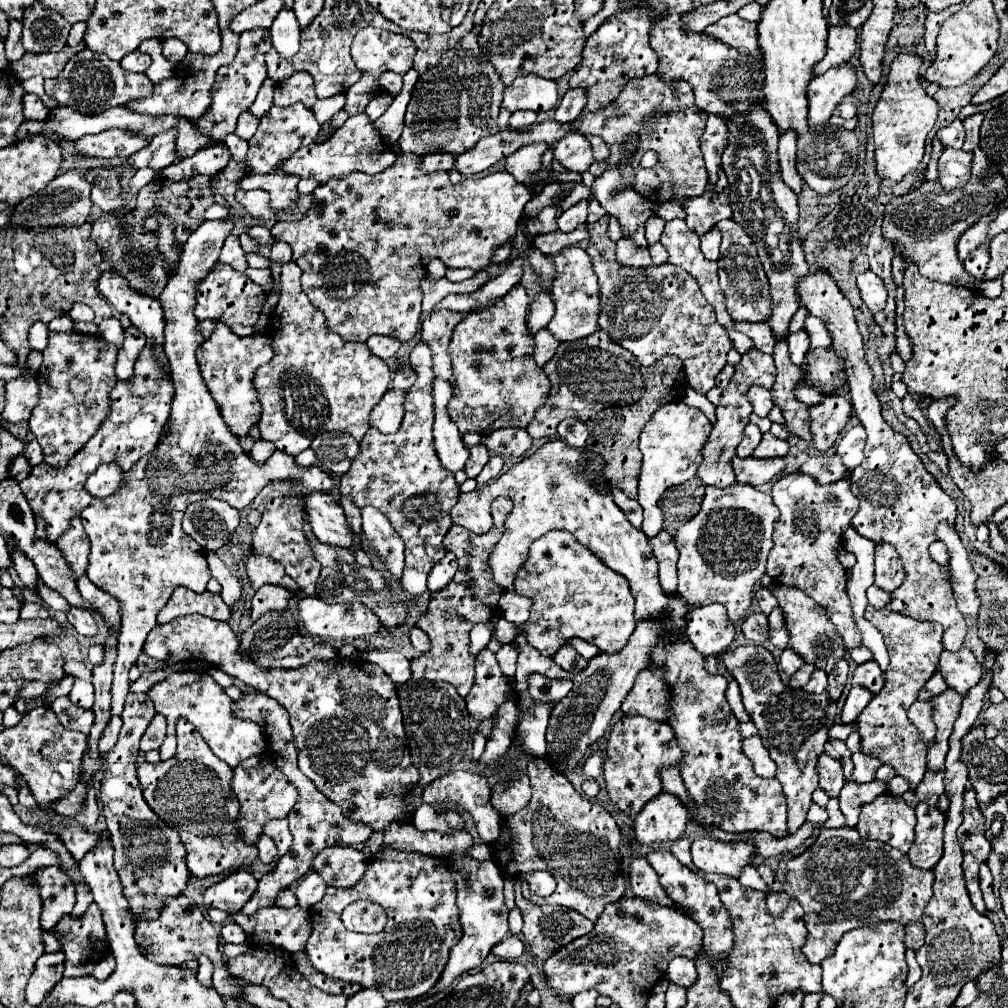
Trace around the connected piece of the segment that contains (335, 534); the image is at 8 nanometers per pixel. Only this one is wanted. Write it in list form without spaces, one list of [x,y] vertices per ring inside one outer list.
[[[310,492],[304,496],[304,506],[312,530],[320,542],[342,548],[352,546],[352,530],[344,518],[340,504],[330,494]]]

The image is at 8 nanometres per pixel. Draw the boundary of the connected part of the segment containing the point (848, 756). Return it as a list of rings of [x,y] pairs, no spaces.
[[[830,740],[830,742],[826,744],[824,752],[826,752],[830,758],[836,758],[836,760],[842,764],[844,776],[847,781],[850,781],[854,764],[852,764],[852,752],[848,750],[848,746],[846,746],[844,742]]]

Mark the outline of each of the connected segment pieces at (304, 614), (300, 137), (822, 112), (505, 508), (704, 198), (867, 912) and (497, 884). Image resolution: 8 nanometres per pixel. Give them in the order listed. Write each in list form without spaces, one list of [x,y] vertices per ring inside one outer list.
[[[304,596],[298,598],[296,604],[298,620],[304,628],[304,632],[312,638],[326,638],[326,640],[346,640],[346,638],[364,638],[368,634],[374,634],[380,630],[378,616],[368,610],[364,604],[352,602],[352,604],[324,604],[316,596]]]
[[[298,102],[298,104],[286,106],[286,108],[274,106],[260,118],[258,130],[248,142],[250,148],[248,148],[246,164],[252,168],[252,174],[270,174],[282,160],[290,158],[300,146],[314,144],[318,134],[320,134],[320,124],[312,116],[310,108],[306,108],[304,104]]]
[[[852,64],[832,68],[822,76],[814,76],[808,84],[808,126],[814,130],[826,126],[832,110],[848,96],[856,86],[856,74]]]
[[[500,496],[492,502],[494,524],[492,524],[490,532],[474,534],[474,532],[468,532],[466,528],[460,528],[456,524],[448,530],[448,536],[444,538],[444,546],[446,546],[446,550],[456,554],[458,572],[456,572],[454,580],[444,590],[432,592],[428,612],[416,624],[422,632],[428,634],[430,650],[424,652],[420,658],[410,660],[414,680],[424,678],[424,680],[450,682],[462,698],[468,696],[468,692],[474,684],[474,660],[468,654],[468,646],[470,646],[468,632],[478,622],[484,622],[484,624],[492,622],[492,618],[496,614],[502,590],[492,582],[492,576],[488,572],[488,554],[490,554],[492,546],[498,542],[498,538],[502,534],[504,520],[508,518],[510,512],[512,512],[512,500]]]
[[[720,170],[718,182],[708,184],[704,194],[698,198],[684,200],[686,210],[686,224],[698,236],[706,234],[718,220],[732,218],[732,210],[728,204],[728,182],[724,172]]]
[[[822,828],[814,844],[786,862],[786,884],[796,902],[804,908],[804,924],[808,930],[804,956],[812,964],[820,964],[832,956],[842,934],[864,924],[894,920],[900,924],[916,922],[932,896],[932,870],[920,870],[908,862],[900,850],[860,838],[850,828]]]
[[[470,856],[448,860],[448,868],[454,872],[456,890],[462,892],[462,894],[458,894],[462,938],[452,948],[450,962],[448,962],[442,978],[438,980],[438,984],[432,988],[432,992],[440,992],[440,990],[448,988],[458,974],[478,968],[482,964],[482,960],[488,956],[490,948],[508,936],[508,908],[504,906],[504,894],[502,894],[504,874],[500,872],[500,868],[492,860],[478,862]]]

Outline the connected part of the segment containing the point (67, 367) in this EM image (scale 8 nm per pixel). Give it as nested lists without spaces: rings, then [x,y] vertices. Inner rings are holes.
[[[50,332],[48,346],[42,352],[44,362],[36,374],[40,384],[40,402],[32,410],[30,430],[38,438],[44,462],[52,468],[64,468],[68,460],[92,438],[100,422],[108,416],[110,390],[116,384],[114,362],[118,348],[106,344],[100,336],[88,336],[78,332]],[[72,382],[82,382],[82,392],[72,392]]]

